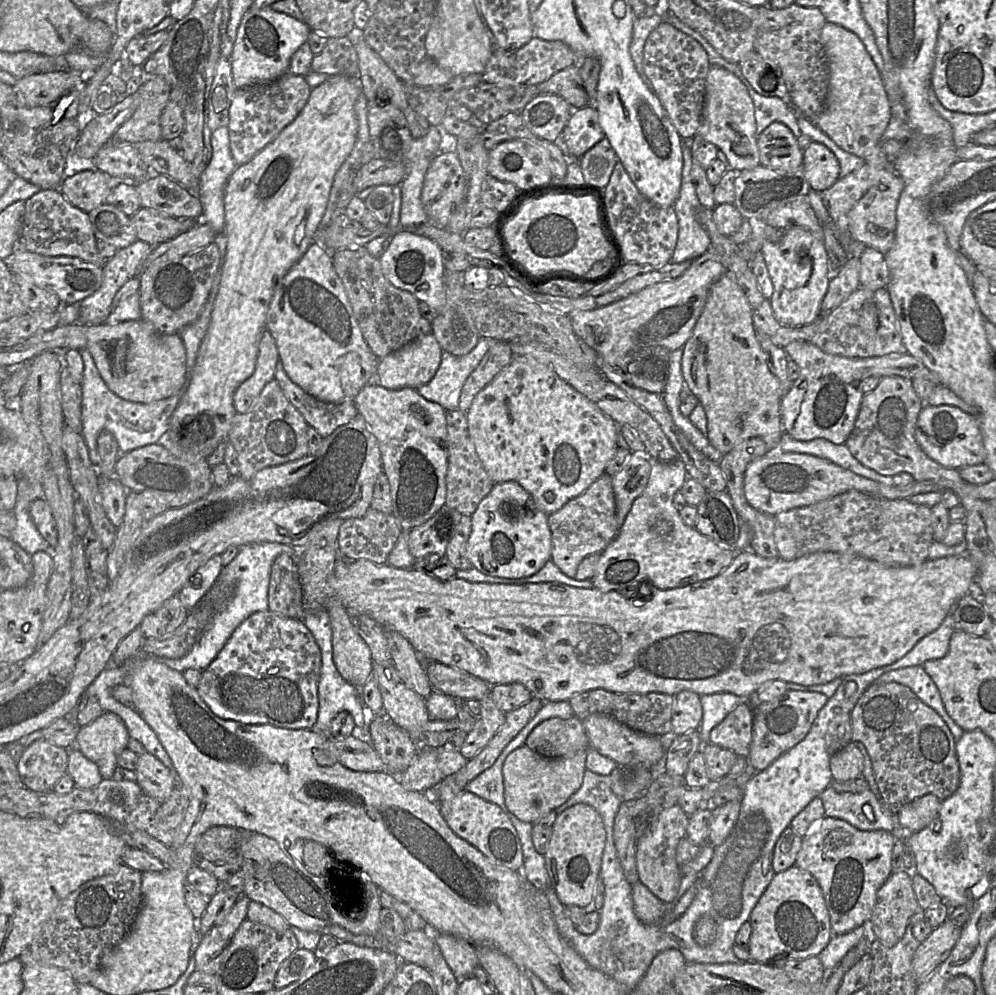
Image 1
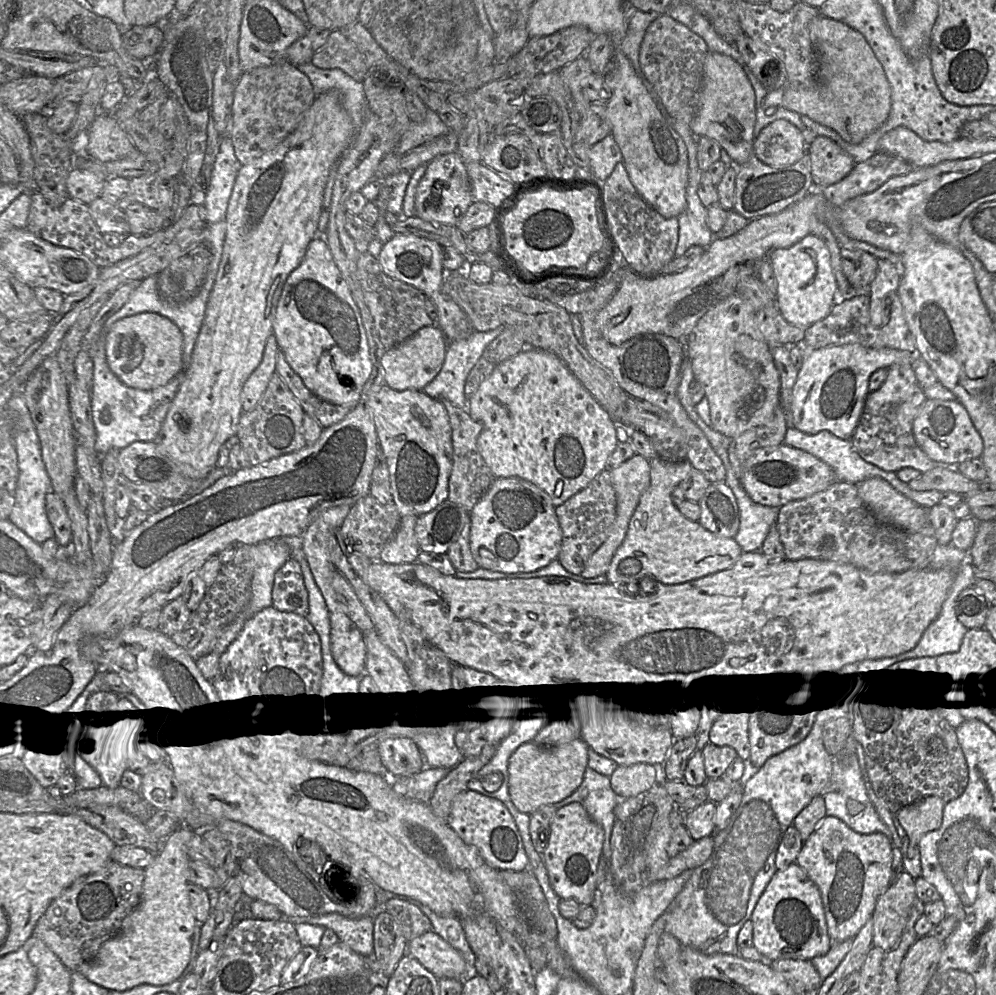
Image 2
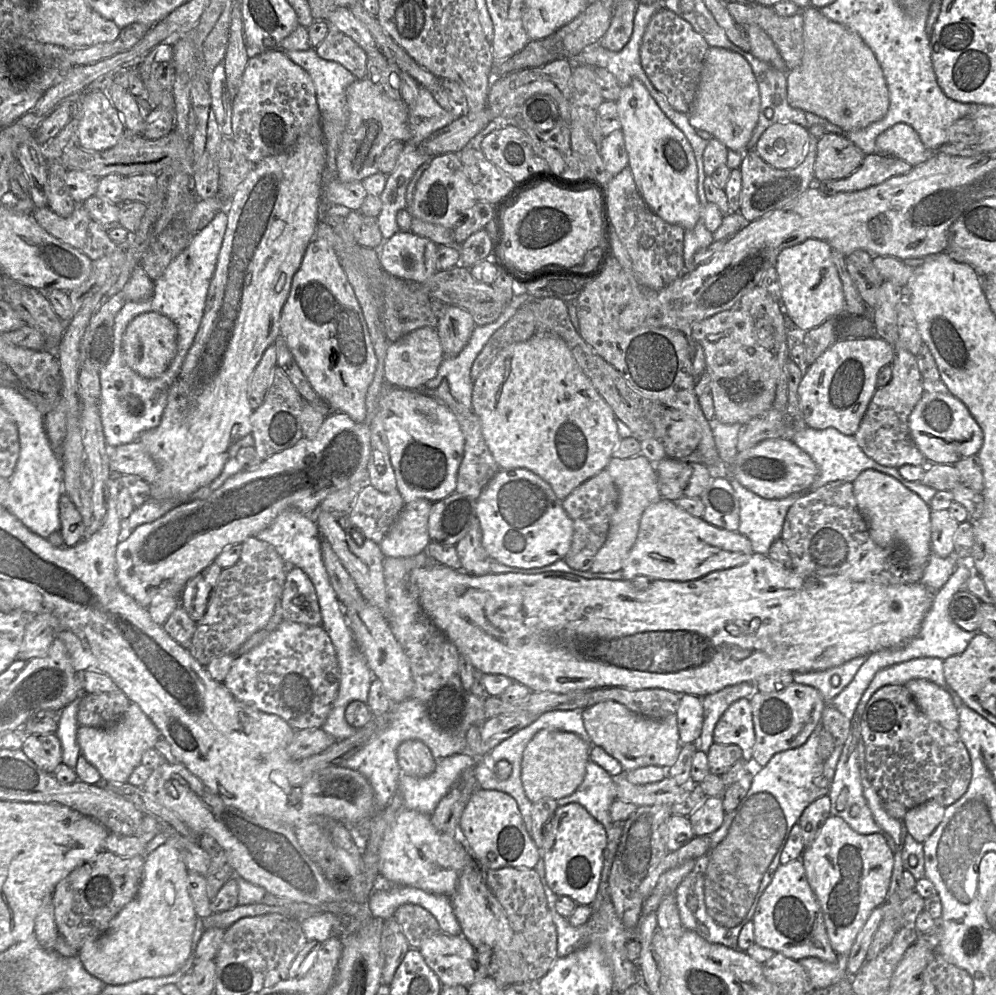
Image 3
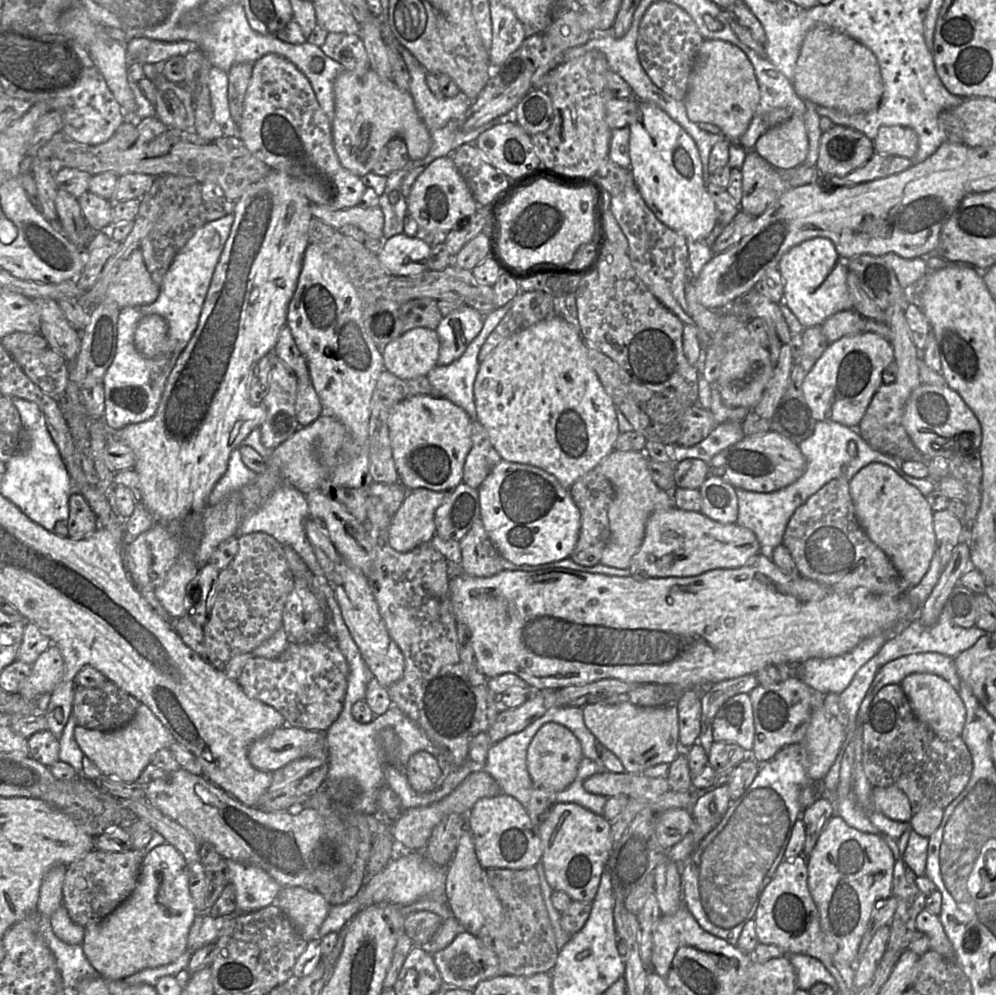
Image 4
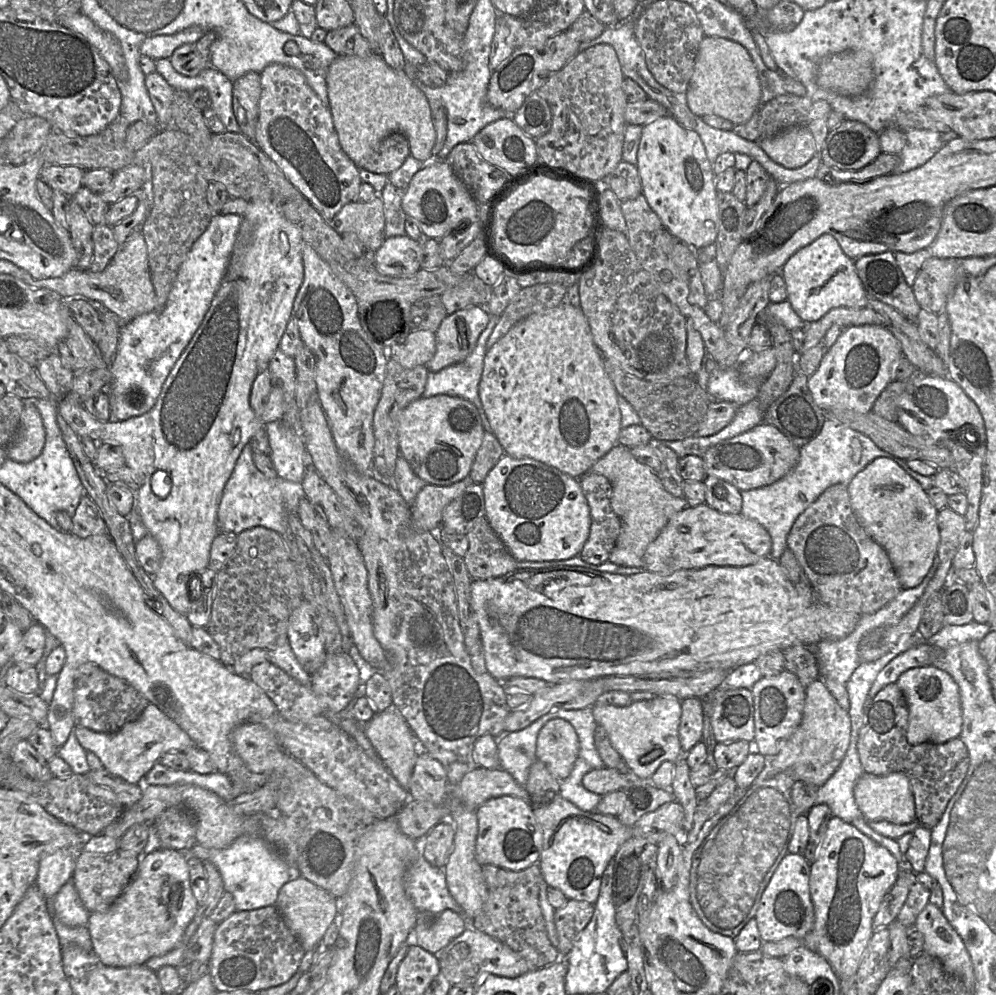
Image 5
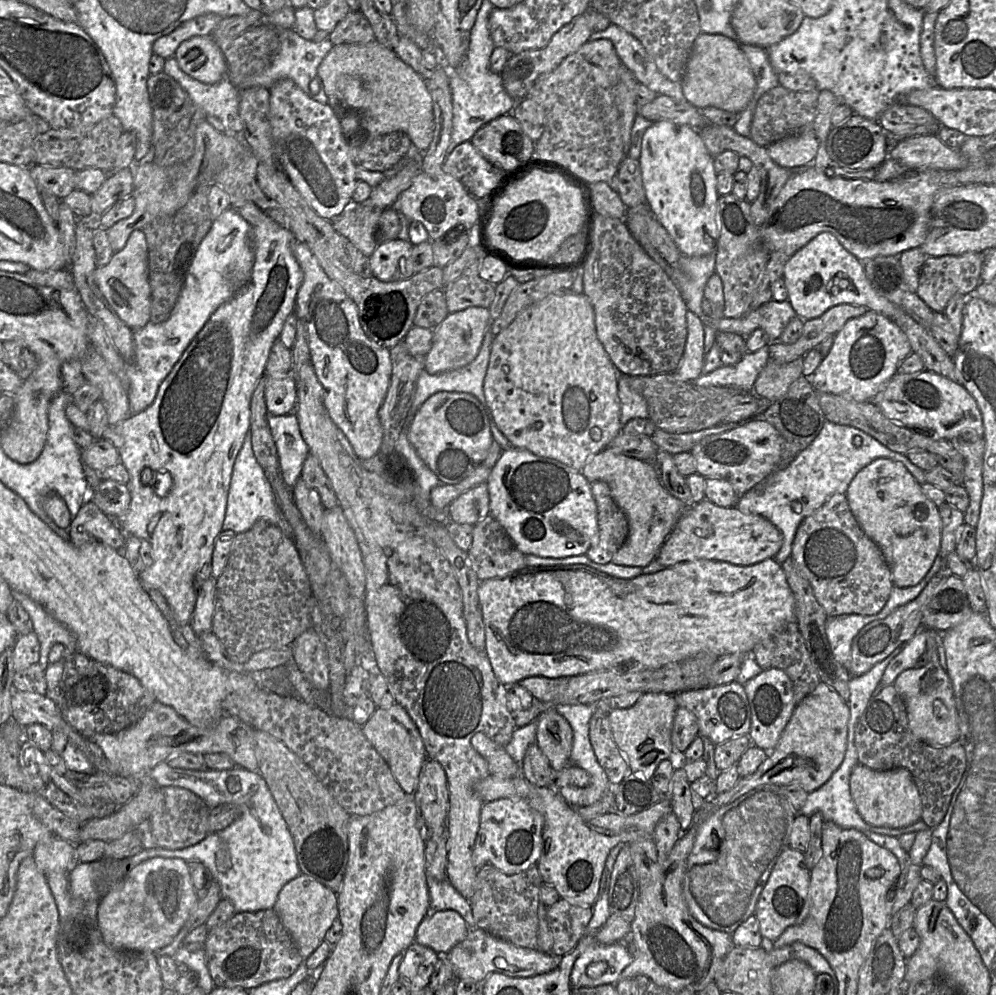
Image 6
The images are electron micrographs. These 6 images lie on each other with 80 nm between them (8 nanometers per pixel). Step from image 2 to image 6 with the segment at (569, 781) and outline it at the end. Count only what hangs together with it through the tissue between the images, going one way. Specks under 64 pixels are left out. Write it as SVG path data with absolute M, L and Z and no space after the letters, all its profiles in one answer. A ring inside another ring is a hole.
M555 707L544 710L538 716L535 742L554 771L561 770L570 762L573 730Z

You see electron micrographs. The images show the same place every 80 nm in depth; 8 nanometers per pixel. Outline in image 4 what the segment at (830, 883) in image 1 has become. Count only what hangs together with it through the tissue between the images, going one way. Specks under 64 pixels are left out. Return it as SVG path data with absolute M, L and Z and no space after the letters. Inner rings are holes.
M834 815L807 857L808 889L820 915L820 926L827 951L842 964L855 966L858 948L877 902L892 895L895 858L887 844L878 836L850 827Z

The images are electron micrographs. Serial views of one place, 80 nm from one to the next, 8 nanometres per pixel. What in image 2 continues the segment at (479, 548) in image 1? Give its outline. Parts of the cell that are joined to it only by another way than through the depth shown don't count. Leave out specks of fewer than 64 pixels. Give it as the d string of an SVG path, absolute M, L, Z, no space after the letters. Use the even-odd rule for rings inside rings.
M494 478L488 491L470 512L470 550L480 568L503 573L528 573L556 560L562 542L556 507L551 497L519 478Z

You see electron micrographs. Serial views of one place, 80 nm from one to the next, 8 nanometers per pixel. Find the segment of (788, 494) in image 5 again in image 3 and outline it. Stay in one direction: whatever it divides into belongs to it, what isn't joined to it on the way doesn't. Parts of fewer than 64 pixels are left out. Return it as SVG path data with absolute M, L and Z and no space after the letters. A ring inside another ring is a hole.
M806 427L804 430L799 431L793 436L792 442L805 451L814 460L819 469L818 475L809 491L814 491L829 482L837 480L853 483L861 472L867 469L874 469L897 479L906 488L920 496L920 498L928 505L937 492L934 488L923 485L920 482L906 480L901 476L898 468L878 464L863 452L854 436L844 435L833 427L826 429ZM733 476L728 480L739 502L737 531L750 540L754 552L767 555L772 543L781 536L789 508L805 493L765 499L743 487Z

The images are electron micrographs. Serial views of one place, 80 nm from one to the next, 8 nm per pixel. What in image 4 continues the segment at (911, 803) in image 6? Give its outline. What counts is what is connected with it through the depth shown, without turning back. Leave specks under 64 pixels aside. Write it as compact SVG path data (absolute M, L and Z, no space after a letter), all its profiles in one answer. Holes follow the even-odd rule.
M897 786L873 787L872 808L887 818L909 823L914 811L907 795Z

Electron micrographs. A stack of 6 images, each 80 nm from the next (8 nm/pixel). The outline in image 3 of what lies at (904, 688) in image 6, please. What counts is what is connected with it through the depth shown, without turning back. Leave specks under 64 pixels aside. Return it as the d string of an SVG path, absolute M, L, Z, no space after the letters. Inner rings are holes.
M926 679L909 680L905 687L919 709L931 720L946 729L959 727L959 714L951 694L934 682Z

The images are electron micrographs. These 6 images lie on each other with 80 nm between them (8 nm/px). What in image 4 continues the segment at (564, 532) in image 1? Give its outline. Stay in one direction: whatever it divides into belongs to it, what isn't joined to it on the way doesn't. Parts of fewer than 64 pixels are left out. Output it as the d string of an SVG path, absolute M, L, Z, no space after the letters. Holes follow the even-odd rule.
M596 466L578 479L569 488L569 491L581 513L579 537L569 558L581 566L598 565L611 534L608 512L615 497L615 488L611 481L598 471Z

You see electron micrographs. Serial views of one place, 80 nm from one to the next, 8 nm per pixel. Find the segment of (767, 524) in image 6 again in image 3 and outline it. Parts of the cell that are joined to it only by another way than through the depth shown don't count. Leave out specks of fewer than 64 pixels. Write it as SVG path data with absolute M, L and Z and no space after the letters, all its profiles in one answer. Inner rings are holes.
M661 499L648 506L640 520L637 539L623 567L623 579L644 575L650 580L689 581L706 574L743 564L754 553L750 540L738 531L711 525L677 507L673 501Z

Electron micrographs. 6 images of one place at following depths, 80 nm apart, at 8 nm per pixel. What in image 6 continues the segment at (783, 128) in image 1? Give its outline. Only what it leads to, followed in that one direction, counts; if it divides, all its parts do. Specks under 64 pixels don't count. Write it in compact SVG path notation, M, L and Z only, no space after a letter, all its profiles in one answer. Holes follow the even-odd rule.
M814 132L790 135L766 147L773 161L788 169L804 166L815 159L818 148Z

